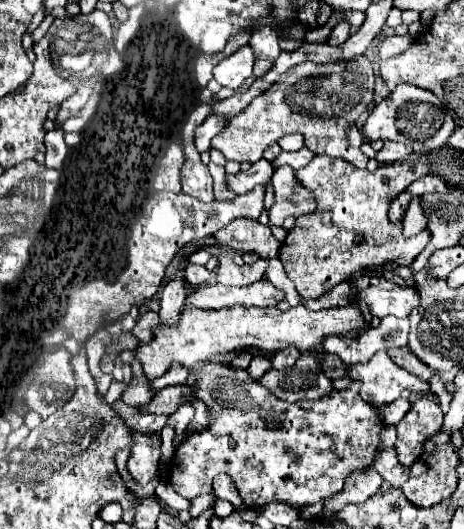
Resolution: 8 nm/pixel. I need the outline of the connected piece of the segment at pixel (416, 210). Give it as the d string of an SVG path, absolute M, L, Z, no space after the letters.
M419 196L413 198L413 202L409 204L409 210L405 214L405 218L401 220L401 230L403 230L403 236L409 236L409 234L419 234L421 230L425 230L425 218L421 214L421 206L419 206Z

